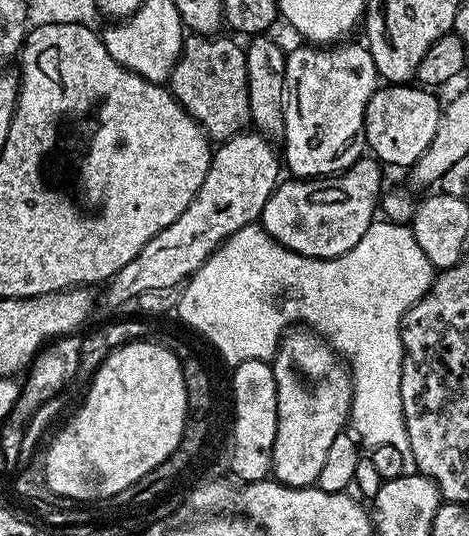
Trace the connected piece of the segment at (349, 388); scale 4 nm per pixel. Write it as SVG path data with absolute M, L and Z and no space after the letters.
M293 328L282 337L281 343L277 345L277 355L271 360L273 375L275 376L275 392L277 393L277 427L275 428L275 444L273 445L273 468L272 477L282 482L285 486L312 486L316 483L319 472L323 468L323 460L327 456L331 443L335 436L339 436L346 429L349 422L349 409L353 399L353 376L349 372L348 365L343 361L340 354L321 337L315 330L308 328Z

